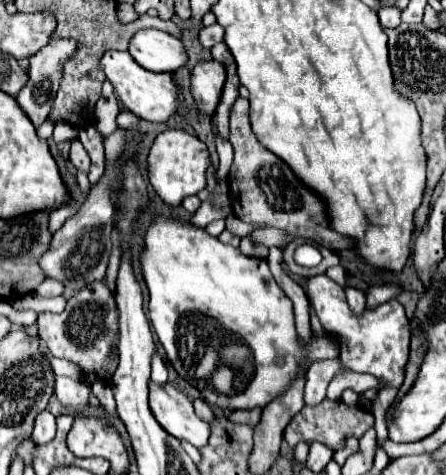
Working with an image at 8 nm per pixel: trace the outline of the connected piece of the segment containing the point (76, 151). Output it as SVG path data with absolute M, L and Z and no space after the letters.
M72 140L70 158L72 158L72 162L74 162L74 166L76 166L78 170L82 170L84 174L88 174L88 170L90 170L90 156L88 156L88 152L84 150L84 146L82 146L80 140Z

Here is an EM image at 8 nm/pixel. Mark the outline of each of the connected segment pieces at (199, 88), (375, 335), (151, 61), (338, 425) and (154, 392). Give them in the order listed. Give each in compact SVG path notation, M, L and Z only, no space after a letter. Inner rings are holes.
M204 60L192 70L192 96L196 100L198 112L212 118L218 108L220 94L224 90L226 70L216 60Z
M326 274L306 278L304 292L308 294L312 310L316 312L324 330L328 334L334 334L340 338L340 344L342 344L340 356L346 354L344 364L350 370L368 372L368 374L376 376L380 380L380 388L400 388L402 386L404 368L406 368L408 354L410 354L410 328L408 328L408 318L404 314L404 308L398 300L390 300L390 302L378 306L376 310L366 308L361 315L354 315L346 304L344 288L338 286L334 280L330 280Z
M158 28L138 30L130 40L128 52L142 68L152 72L176 72L186 62L182 42Z
M324 398L318 406L304 406L304 408L292 418L292 422L286 426L284 438L286 438L286 442L288 442L290 446L296 446L300 440L306 440L306 442L318 440L318 442L330 446L332 450L338 450L348 436L360 438L372 424L374 424L374 418L370 418L370 412L366 412L364 408L362 408L362 410L360 410L358 406L348 408L342 400L334 400L334 402L332 402L332 400Z
M150 380L150 410L158 424L178 440L188 440L196 448L208 442L208 422L196 416L190 398L172 384L160 386Z

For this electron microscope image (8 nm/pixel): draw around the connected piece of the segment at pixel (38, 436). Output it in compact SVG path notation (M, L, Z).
M44 410L42 414L36 416L36 424L34 424L34 432L32 432L32 442L36 445L48 444L56 434L56 418Z

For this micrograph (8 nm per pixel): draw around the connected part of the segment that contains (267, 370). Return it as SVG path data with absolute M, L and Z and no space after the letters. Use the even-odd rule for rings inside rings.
M152 216L144 234L140 268L150 292L150 322L170 364L186 382L196 386L204 400L212 406L222 410L264 408L276 398L276 394L282 394L288 388L296 370L304 364L304 356L308 358L308 364L338 356L338 346L332 336L324 336L320 340L312 338L312 346L308 348L300 346L294 328L292 302L276 286L264 258L244 256L240 248L222 244L204 228L198 228L188 220Z

